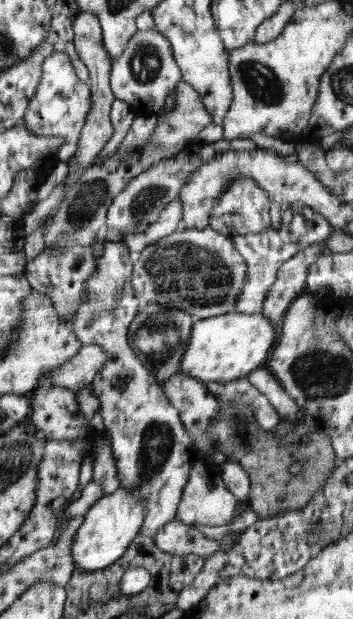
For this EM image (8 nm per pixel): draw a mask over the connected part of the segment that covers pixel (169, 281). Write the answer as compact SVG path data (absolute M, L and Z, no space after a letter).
M210 225L204 229L183 229L154 241L144 247L140 253L134 256L130 283L134 289L134 295L140 301L138 312L152 306L158 309L158 305L164 303L166 309L186 313L198 322L207 318L225 315L234 311L237 307L238 295L242 293L242 287L247 279L247 262L235 247L231 236L220 235Z

